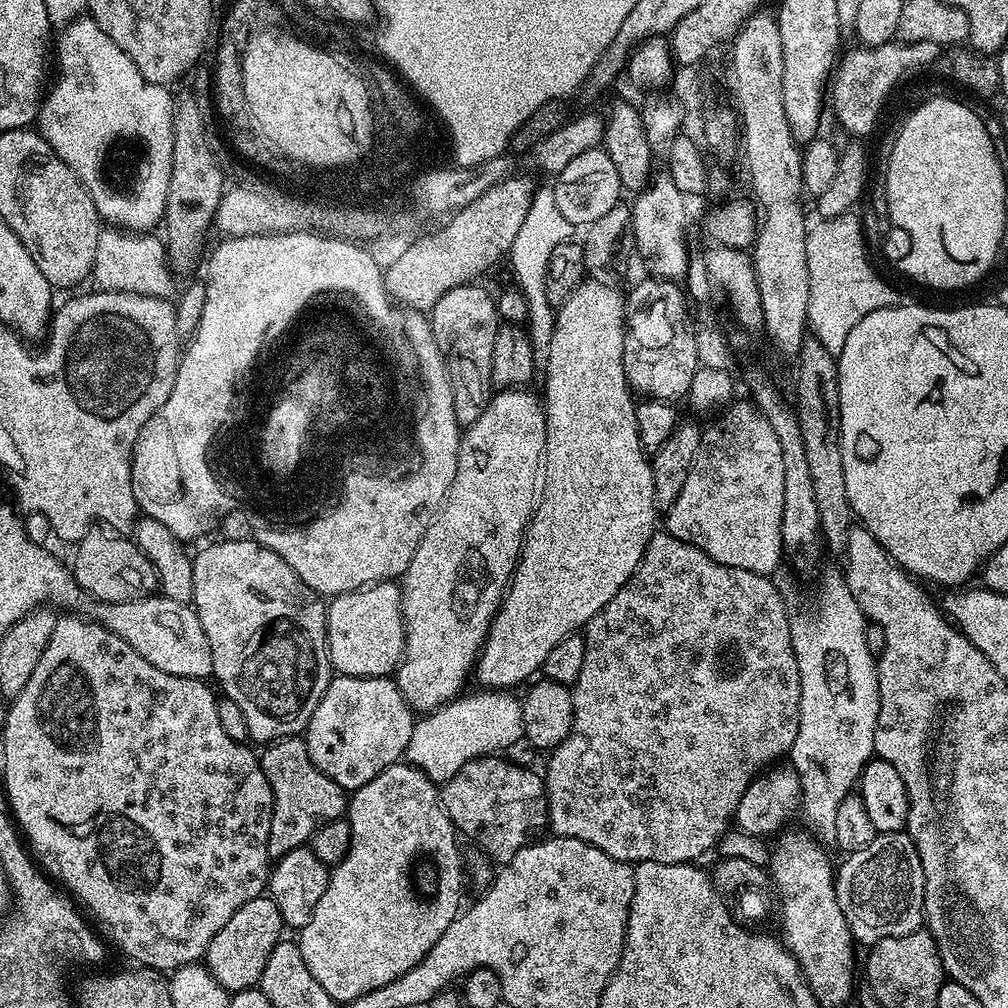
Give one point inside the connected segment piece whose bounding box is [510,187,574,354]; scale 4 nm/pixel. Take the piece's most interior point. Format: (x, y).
(544, 228)

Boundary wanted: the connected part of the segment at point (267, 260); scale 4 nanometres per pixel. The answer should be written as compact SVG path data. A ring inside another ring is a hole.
M309 230L272 232L268 236L230 236L219 242L221 244L208 260L208 276L204 280L206 304L201 321L183 349L174 378L174 390L170 390L170 398L158 406L146 426L138 430L132 451L132 485L137 509L143 515L162 522L170 534L185 542L206 535L211 528L213 531L224 519L224 513L229 511L230 498L220 496L221 487L216 487L212 476L208 476L206 452L217 439L216 420L220 420L220 416L224 416L224 408L228 408L232 380L248 368L248 360L252 360L252 352L256 352L256 344L260 344L264 328L268 328L272 320L288 320L288 316L292 316L292 312L296 312L296 308L300 308L316 288L352 288L352 292L368 304L368 312L372 312L380 324L388 324L388 320L392 320L392 310L396 306L388 294L382 268L376 265L375 258L368 252L361 256L348 252L354 248L351 240Z

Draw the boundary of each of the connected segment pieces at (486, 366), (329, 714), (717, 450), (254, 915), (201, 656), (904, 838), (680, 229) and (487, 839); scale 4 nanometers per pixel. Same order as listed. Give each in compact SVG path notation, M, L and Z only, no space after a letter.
M465 282L446 290L442 298L430 310L430 323L434 338L440 347L444 360L448 365L449 380L452 383L454 394L454 416L458 418L461 429L466 430L478 418L482 418L482 410L486 410L489 400L494 395L492 382L492 355L494 354L494 338L496 329L500 327L502 320L498 315L498 304L484 288L479 288L476 282Z
M333 675L328 689L322 694L318 706L306 729L308 753L322 774L326 774L335 784L345 790L355 790L366 786L370 778L382 774L391 764L401 763L407 753L414 713L400 693L395 679L386 676L341 676Z
M737 399L735 402L727 405L715 417L717 420L709 428L705 427L701 431L700 445L692 459L690 474L686 474L686 483L682 485L682 491L678 494L678 498L674 498L674 506L666 509L666 516L668 516L666 531L668 535L686 544L692 544L698 550L710 554L710 558L714 558L714 562L722 562L722 566L734 566L738 570L750 570L759 576L768 576L779 566L780 556L782 560L782 557L785 555L784 543L782 542L782 442L778 442L778 434L774 434L774 426L770 426L770 422L761 414L755 403L748 401L747 404L746 401L739 400Z
M267 895L254 898L214 934L214 942L206 950L204 960L208 973L225 988L229 994L241 992L247 988L255 988L262 978L262 970L266 970L266 958L270 958L270 950L282 938L280 931L286 925L282 914L278 914L278 906Z
M163 594L141 596L138 600L127 600L117 604L91 605L91 619L106 630L118 634L131 648L138 650L150 666L158 666L158 670L166 670L166 674L174 674L180 678L194 678L207 681L212 676L212 651L206 638L206 630L202 630L202 622L198 622L198 614L191 604L174 602Z
M907 831L881 832L869 844L862 846L862 850L849 852L843 859L844 865L841 868L839 865L838 871L835 873L836 897L838 898L838 906L842 910L842 918L846 918L846 926L850 926L850 934L857 945L871 946L882 938L898 938L911 932L921 931L924 924L924 875L922 874L922 862L918 858L918 850L914 846L912 839L908 836Z
M667 174L653 175L648 181L648 187L635 193L631 201L632 229L636 239L635 251L640 252L644 264L651 275L673 282L679 281L679 276L688 272L688 240L684 237L684 227L688 224L689 197L674 186Z
M496 754L479 756L477 760L466 762L466 766L462 766L462 770L458 770L458 774L454 774L454 778L442 786L442 799L446 814L456 825L457 833L464 835L465 832L489 861L500 866L510 862L518 849L540 834L535 832L545 831L548 823L548 790L544 786L543 775L512 764Z

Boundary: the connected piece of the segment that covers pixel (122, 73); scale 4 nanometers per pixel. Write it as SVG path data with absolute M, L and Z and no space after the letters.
M81 14L70 23L63 25L60 41L54 44L54 64L60 67L60 73L56 76L56 81L51 81L50 87L47 89L46 95L41 99L40 112L36 115L34 124L38 129L40 136L48 143L49 148L54 154L58 154L58 158L62 158L62 162L66 162L66 166L70 166L70 170L76 172L76 177L82 182L82 186L90 194L90 198L94 202L94 206L98 210L101 221L107 222L109 225L127 230L129 233L151 233L152 228L161 223L164 219L164 211L166 210L166 194L170 190L170 170L172 169L172 155L174 154L174 138L172 137L172 121L176 118L176 105L174 96L165 85L155 84L146 78L142 78L142 74L138 70L138 66L134 66L134 62L120 46L114 42L114 38L110 38L110 34L106 34L106 30L102 30L102 26L98 26L98 22L92 20L87 14Z

